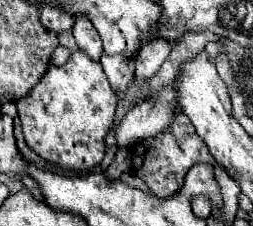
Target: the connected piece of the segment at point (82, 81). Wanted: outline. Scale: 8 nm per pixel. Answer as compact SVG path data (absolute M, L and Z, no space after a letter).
M75 51L61 67L51 65L41 83L17 101L25 143L63 169L91 169L103 159L103 137L113 127L115 107L117 95L109 87L101 63L89 59L83 51Z

